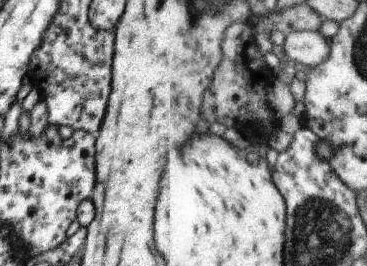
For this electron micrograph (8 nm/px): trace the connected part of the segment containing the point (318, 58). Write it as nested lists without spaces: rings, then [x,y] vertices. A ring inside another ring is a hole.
[[[297,31],[286,35],[284,49],[287,57],[296,63],[315,68],[332,55],[332,42],[321,31]]]

